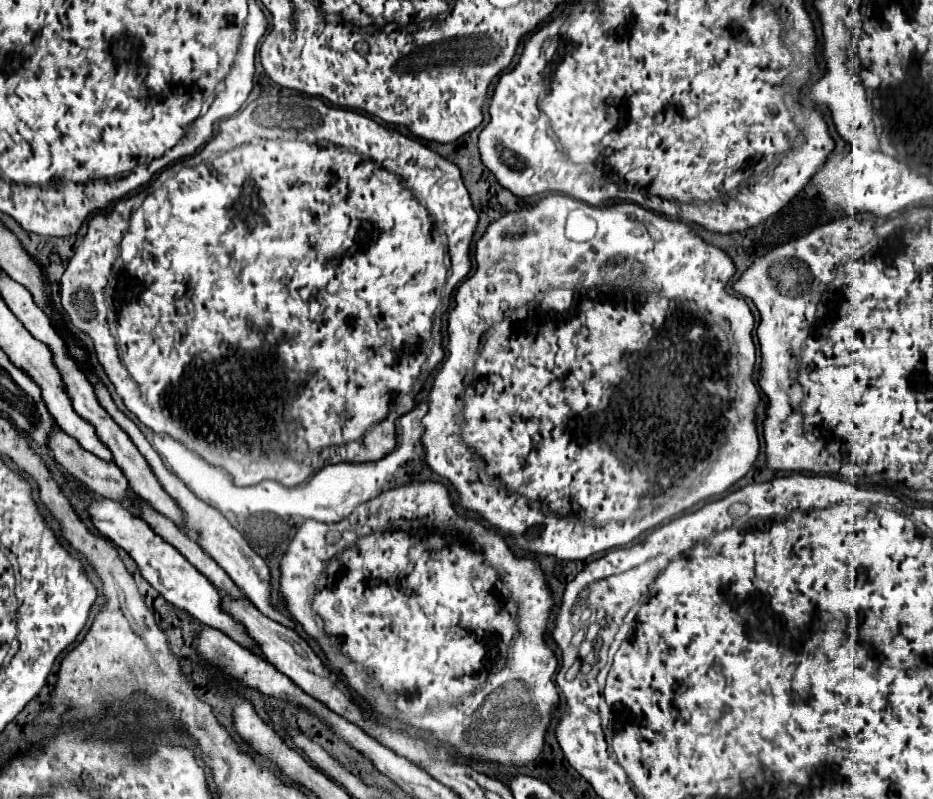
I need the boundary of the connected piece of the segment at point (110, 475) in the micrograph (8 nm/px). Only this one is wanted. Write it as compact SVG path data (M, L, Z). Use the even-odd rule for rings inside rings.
M58 426L52 430L52 434L48 436L48 448L52 450L54 458L58 464L62 464L70 476L74 476L76 480L84 482L90 490L94 490L96 494L100 494L102 498L110 498L110 500L116 500L120 502L126 510L130 510L134 516L138 514L136 508L132 506L134 504L134 494L130 492L130 486L128 486L128 480L124 478L124 474L114 466L114 462L104 462L100 458L96 458L94 454L88 454L88 450L84 450L76 438L68 436L64 430L60 430Z

